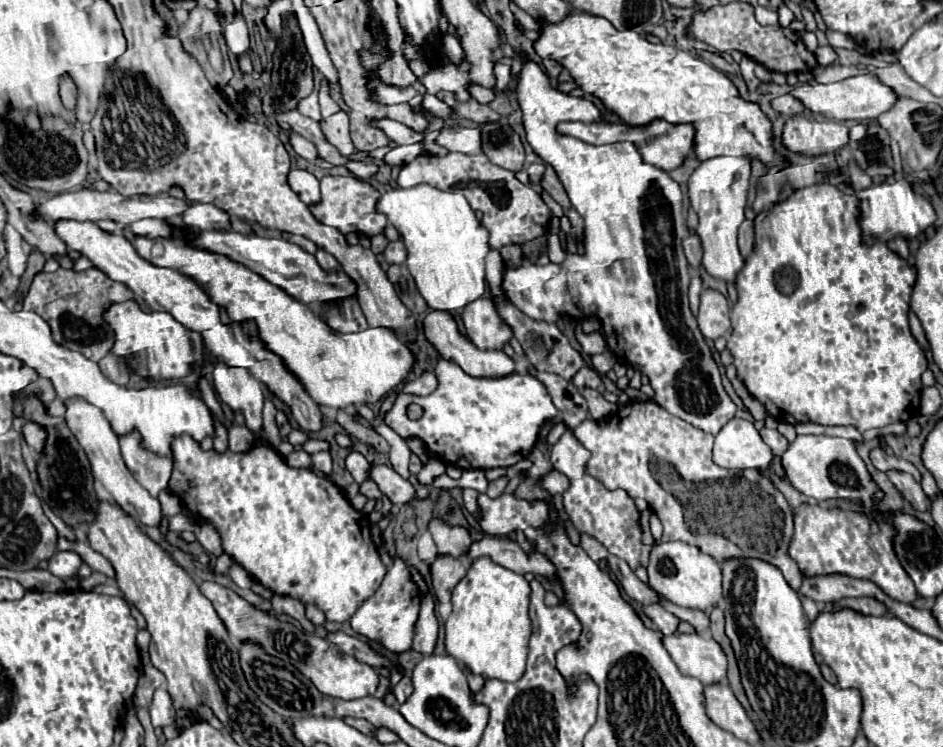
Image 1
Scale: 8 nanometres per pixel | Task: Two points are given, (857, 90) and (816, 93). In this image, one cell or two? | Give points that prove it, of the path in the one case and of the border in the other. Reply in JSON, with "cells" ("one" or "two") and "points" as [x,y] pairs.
{"cells":"one","points":[[836,103]]}

